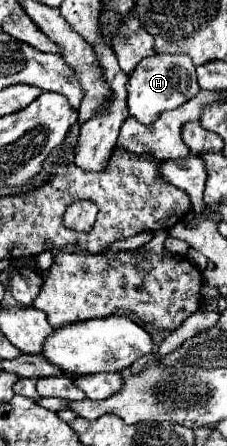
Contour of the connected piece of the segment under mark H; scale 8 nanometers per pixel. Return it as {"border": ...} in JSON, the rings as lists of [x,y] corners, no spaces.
{"border":[[[154,54],[150,58],[144,58],[132,72],[126,84],[128,96],[128,110],[130,116],[134,116],[140,124],[150,124],[158,120],[158,116],[166,110],[174,110],[194,98],[194,94],[200,92],[198,80],[196,80],[196,68],[188,56],[182,54]]]}

